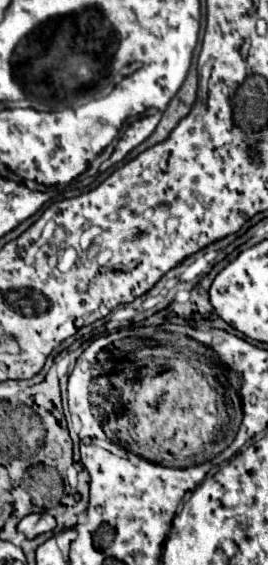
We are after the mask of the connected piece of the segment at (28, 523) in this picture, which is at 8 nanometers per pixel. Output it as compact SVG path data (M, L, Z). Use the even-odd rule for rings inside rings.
M29 514L19 522L19 532L23 532L27 538L35 538L41 532L51 532L57 526L55 518L51 514Z

